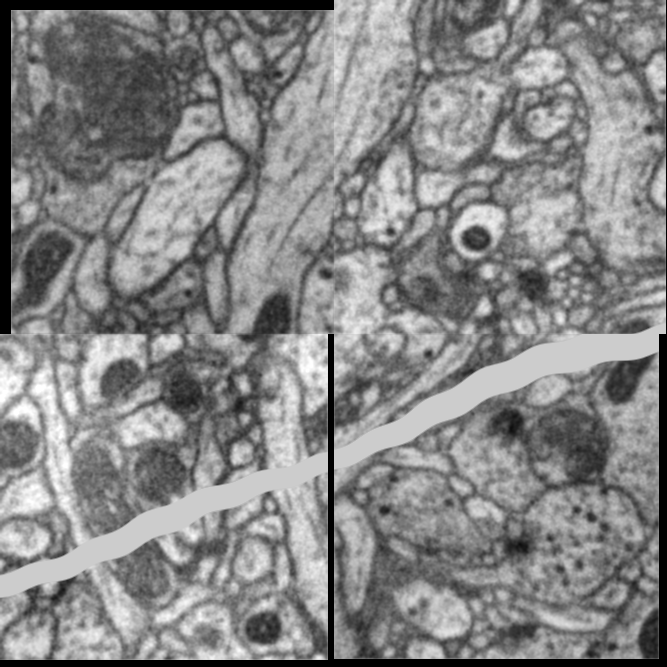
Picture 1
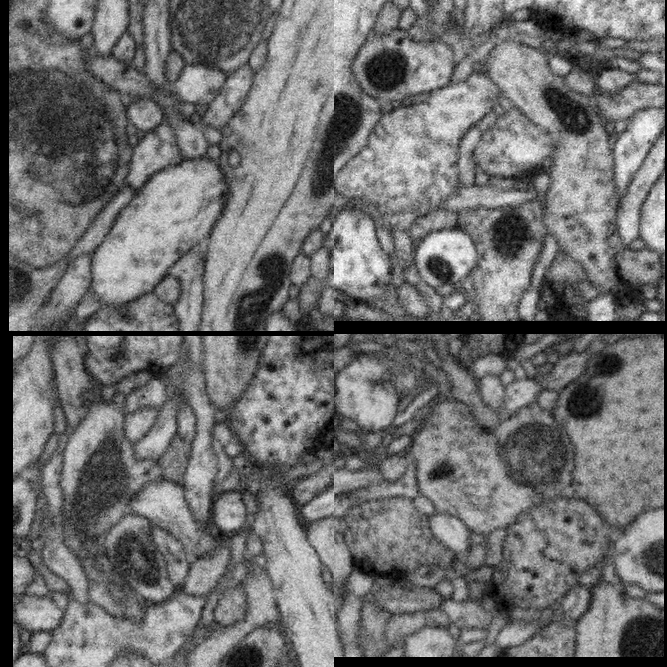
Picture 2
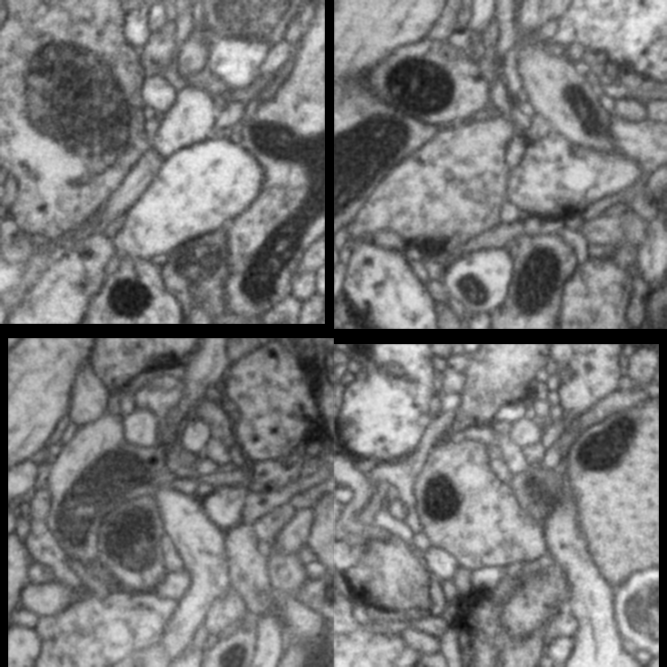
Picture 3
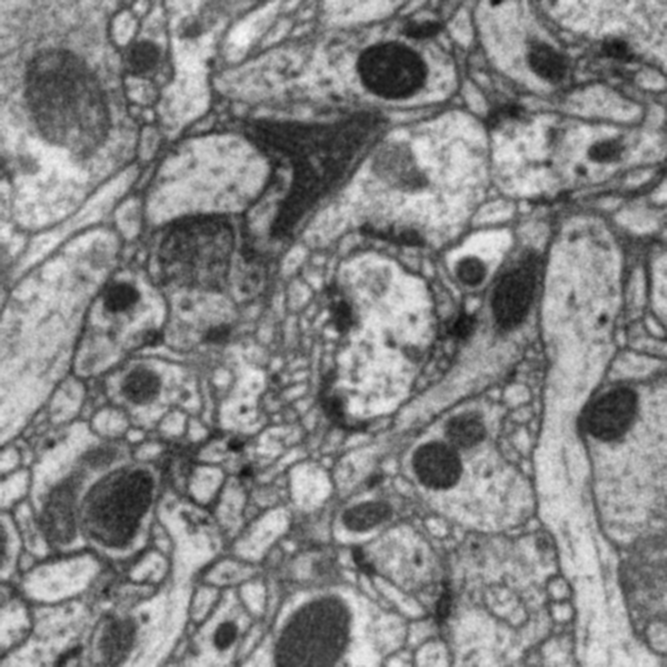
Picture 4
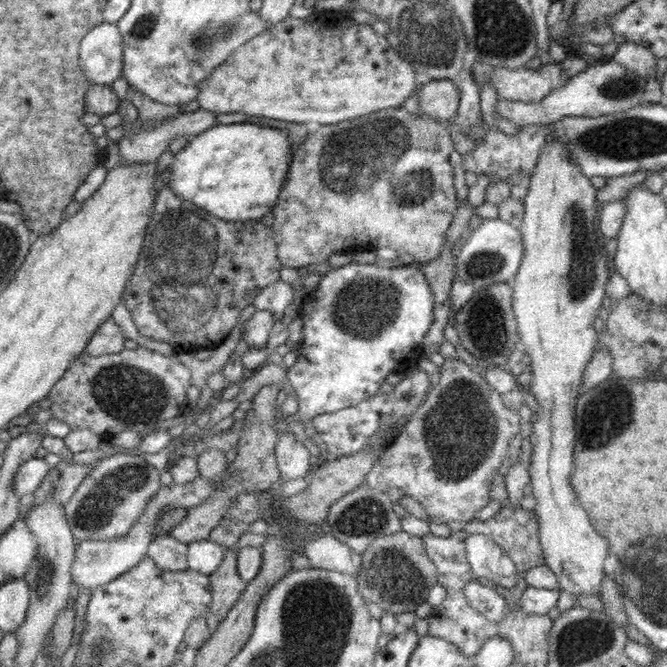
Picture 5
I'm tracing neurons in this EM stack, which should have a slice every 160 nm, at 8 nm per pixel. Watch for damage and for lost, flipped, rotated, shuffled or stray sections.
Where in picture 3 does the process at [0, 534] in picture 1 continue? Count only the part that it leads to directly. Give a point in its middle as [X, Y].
[48, 600]

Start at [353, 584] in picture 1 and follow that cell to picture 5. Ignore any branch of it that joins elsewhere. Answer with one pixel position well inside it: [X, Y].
[294, 461]

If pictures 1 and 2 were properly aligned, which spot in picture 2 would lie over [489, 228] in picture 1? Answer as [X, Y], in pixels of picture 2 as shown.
[452, 261]

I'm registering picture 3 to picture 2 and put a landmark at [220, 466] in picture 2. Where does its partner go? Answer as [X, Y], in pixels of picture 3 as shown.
[226, 463]

